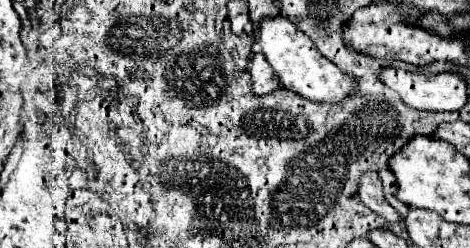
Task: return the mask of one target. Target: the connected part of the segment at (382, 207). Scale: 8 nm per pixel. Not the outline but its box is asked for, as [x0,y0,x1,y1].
[359,172,403,224]

